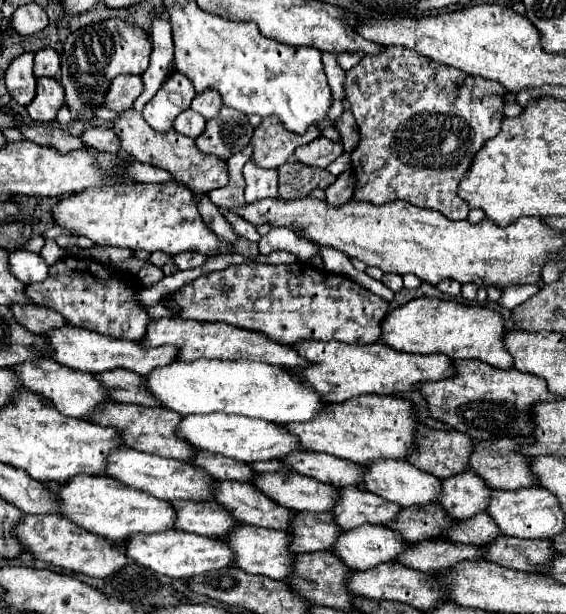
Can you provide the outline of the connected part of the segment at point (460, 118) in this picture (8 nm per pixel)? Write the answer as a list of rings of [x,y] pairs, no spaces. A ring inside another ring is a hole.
[[[389,45],[377,55],[363,55],[359,65],[347,71],[345,79],[345,93],[361,135],[359,145],[351,153],[357,177],[353,201],[389,203],[403,199],[419,207],[441,211],[447,219],[467,219],[469,205],[457,195],[457,189],[469,173],[475,155],[501,131],[505,103],[499,99],[499,91],[503,91],[499,83],[465,75],[459,69],[435,63],[411,49]]]

